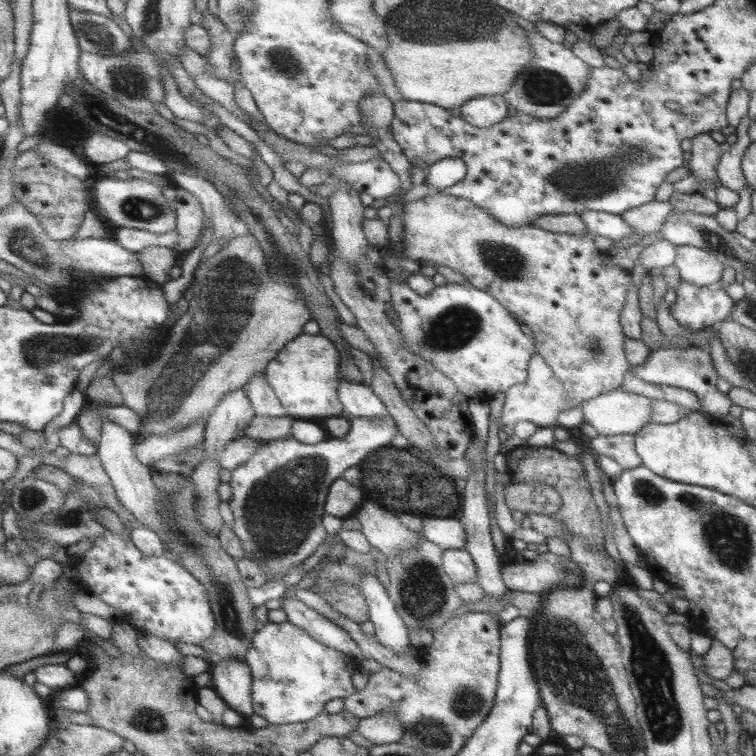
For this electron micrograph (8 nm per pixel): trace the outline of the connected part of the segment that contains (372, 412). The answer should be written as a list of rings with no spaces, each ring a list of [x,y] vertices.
[[[339,370],[339,399],[344,410],[350,412],[354,418],[383,419],[390,414],[383,399],[369,384],[347,380],[341,370]]]

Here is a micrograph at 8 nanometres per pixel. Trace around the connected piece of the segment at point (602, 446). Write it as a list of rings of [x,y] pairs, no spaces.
[[[619,434],[616,436],[597,435],[589,440],[587,446],[596,456],[611,458],[622,471],[630,470],[642,465],[641,460],[634,450],[634,436],[631,434]]]

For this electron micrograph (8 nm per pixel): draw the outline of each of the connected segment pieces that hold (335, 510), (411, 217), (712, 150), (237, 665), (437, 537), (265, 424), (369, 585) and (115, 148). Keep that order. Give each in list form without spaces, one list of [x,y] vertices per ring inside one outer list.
[[[342,477],[331,486],[326,512],[345,519],[354,516],[363,501],[365,501],[363,488]]]
[[[435,191],[419,201],[406,201],[403,224],[405,257],[422,265],[425,260],[431,260],[461,273],[477,290],[492,294],[531,328],[539,354],[549,362],[557,378],[565,382],[569,409],[621,386],[631,367],[623,352],[625,336],[620,324],[630,272],[615,266],[608,251],[598,250],[592,234],[553,232],[533,224],[507,226],[477,203],[445,191]]]
[[[709,133],[696,134],[690,142],[691,157],[686,162],[686,166],[688,166],[689,174],[693,175],[699,183],[695,192],[701,193],[708,199],[715,199],[714,189],[705,188],[703,183],[717,179],[715,165],[722,153],[719,143],[715,142]]]
[[[222,659],[219,665],[210,668],[214,678],[213,687],[216,692],[231,706],[231,709],[239,711],[243,716],[253,716],[255,703],[252,698],[253,672],[245,659]]]
[[[424,517],[423,534],[431,542],[442,546],[442,550],[465,550],[467,530],[456,518]]]
[[[293,415],[279,418],[263,418],[256,416],[254,422],[242,436],[262,439],[263,441],[286,440],[292,437],[293,424],[298,418]]]
[[[365,573],[360,587],[367,598],[370,620],[375,626],[375,635],[379,637],[379,641],[393,649],[393,653],[409,649],[409,626],[397,611],[397,605],[381,580],[373,573]]]
[[[97,132],[93,133],[84,144],[86,156],[96,166],[124,159],[131,151],[131,147],[122,140]]]

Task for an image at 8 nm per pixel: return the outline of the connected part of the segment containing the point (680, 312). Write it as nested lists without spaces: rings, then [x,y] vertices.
[[[680,280],[679,286],[674,291],[675,300],[669,307],[669,313],[679,325],[683,327],[686,325],[697,331],[703,330],[705,327],[716,326],[720,321],[729,318],[731,306],[735,304],[725,291],[717,286],[693,286],[693,284]]]

